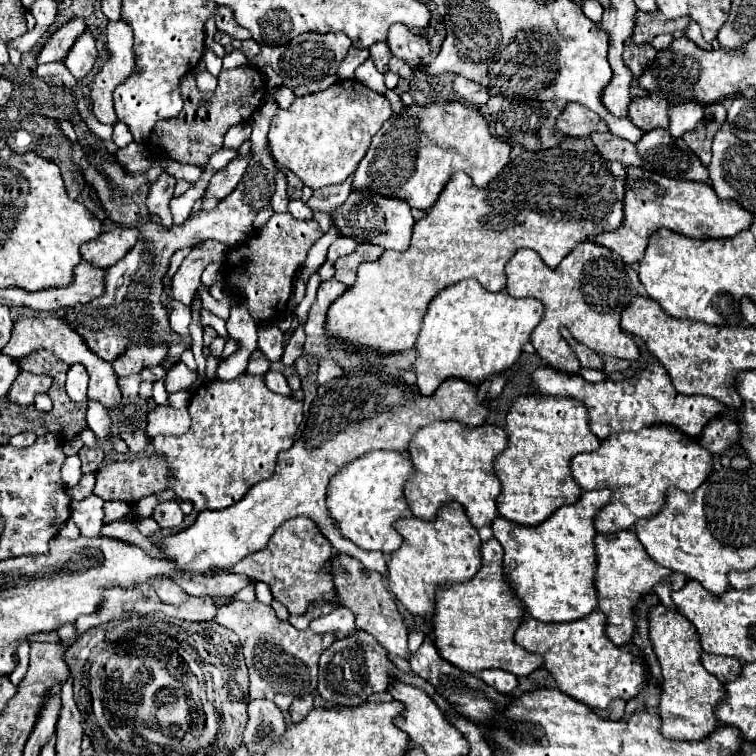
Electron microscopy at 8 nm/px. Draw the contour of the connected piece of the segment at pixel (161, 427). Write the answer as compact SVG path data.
M159 406L153 414L151 420L147 420L147 434L149 438L157 434L169 434L169 436L183 436L191 428L191 416L189 412L171 408L171 406Z

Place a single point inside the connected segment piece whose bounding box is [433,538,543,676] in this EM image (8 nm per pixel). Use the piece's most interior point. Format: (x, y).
(475, 622)

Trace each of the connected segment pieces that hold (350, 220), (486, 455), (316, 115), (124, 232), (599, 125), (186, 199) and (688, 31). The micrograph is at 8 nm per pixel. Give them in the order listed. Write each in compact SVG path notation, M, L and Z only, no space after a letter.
M351 192L351 198L347 198L347 204L335 210L331 222L339 228L343 236L353 236L353 238L357 236L359 242L377 244L383 250L397 250L397 252L403 252L409 248L413 224L415 224L407 202L385 198L371 192Z
M433 422L421 428L409 444L409 458L415 464L415 476L407 482L407 502L421 520L433 520L447 502L459 502L475 528L491 526L499 516L497 496L501 482L495 476L495 456L507 448L507 432L493 424L461 428L459 422Z
M339 80L327 90L307 94L303 98L295 98L295 102L287 110L279 110L275 114L271 122L271 130L269 130L271 152L281 170L291 170L293 174L301 178L305 186L313 190L323 188L323 186L341 184L355 172L357 164L361 162L361 158L365 156L371 144L371 138L381 130L383 122L391 116L393 116L391 102L383 94L367 88L365 84L357 80Z
M115 226L109 232L103 232L91 242L85 242L81 246L83 260L99 264L103 268L113 266L119 262L139 240L139 228L127 228L127 226Z
M567 104L565 110L557 116L555 128L571 138L585 138L591 132L605 132L607 126L599 118L599 114L591 112L581 104Z
M211 170L203 172L203 178L199 182L195 182L183 196L177 196L171 200L171 212L173 212L173 220L175 224L183 224L191 215L192 208L201 196L203 196L203 188L207 186L207 180L213 176Z
M691 20L689 26L687 26L685 30L681 30L679 34L681 34L681 36L687 36L689 40L693 40L699 48L703 48L703 50L711 50L711 44L705 42L705 38L701 36L701 28L699 28L699 24L695 24L693 20Z

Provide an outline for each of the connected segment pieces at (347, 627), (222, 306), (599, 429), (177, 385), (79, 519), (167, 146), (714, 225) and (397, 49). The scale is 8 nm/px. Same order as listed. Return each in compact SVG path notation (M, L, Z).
M339 606L329 616L313 620L311 628L313 628L313 632L327 632L327 630L331 630L331 632L351 632L351 630L355 630L355 614L349 608Z
M203 284L198 288L198 291L201 294L202 307L204 309L212 312L220 318L223 318L224 320L229 318L231 308L229 297L217 301L211 296L208 288L203 286Z
M651 364L643 372L623 382L605 380L599 384L591 384L579 374L571 376L553 368L539 368L533 372L533 388L537 394L543 394L543 396L569 396L583 402L589 408L591 431L601 440L619 432L639 432L641 428L651 424L669 424L679 428L687 436L699 438L707 422L715 416L725 414L727 410L715 398L679 394L671 384L671 376L661 364Z
M179 362L179 364L175 364L167 370L165 388L167 388L167 392L177 392L177 390L183 390L183 388L191 388L197 382L197 378L199 378L197 370L189 370L183 362Z
M91 494L81 502L75 502L71 506L71 520L77 524L77 528L81 530L83 536L91 538L91 536L99 536L101 528L103 528L103 498Z
M255 66L221 70L219 86L215 88L215 92L207 92L207 94L201 94L198 91L195 74L189 72L181 80L181 96L185 100L183 110L179 112L179 116L167 118L155 124L155 130L149 137L147 145L153 155L156 154L155 148L159 148L159 150L165 150L167 156L179 160L181 164L203 166L207 158L223 146L223 136L227 128L247 122L255 112L255 108L259 108L259 104L265 100L265 94L267 94L265 78Z
M635 166L627 168L627 196L623 208L625 220L621 228L593 236L591 242L613 248L627 264L635 264L643 258L649 244L647 238L659 228L669 228L689 238L733 238L739 232L749 230L755 218L755 214L741 208L737 200L721 200L705 182L675 180Z
M393 24L389 28L389 50L393 52L393 56L403 58L407 62L411 60L421 60L431 52L431 44L427 40L427 36L423 34L413 34L405 24Z

